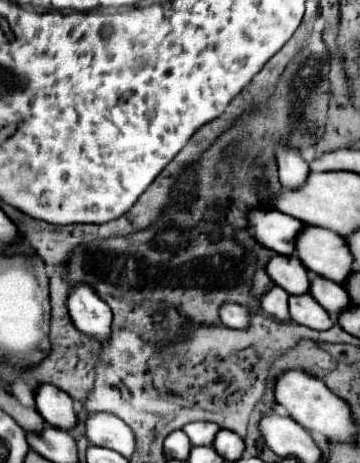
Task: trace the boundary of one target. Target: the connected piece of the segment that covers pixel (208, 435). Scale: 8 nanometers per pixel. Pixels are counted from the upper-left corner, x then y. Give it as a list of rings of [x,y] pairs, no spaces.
[[[189,423],[183,427],[193,445],[213,445],[219,429],[221,427],[215,423]]]

